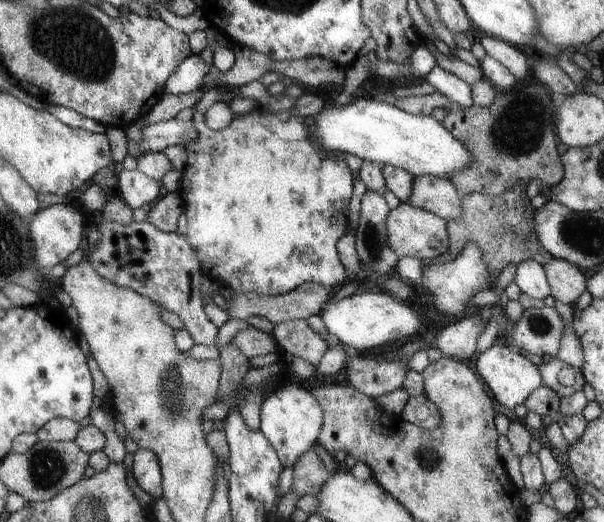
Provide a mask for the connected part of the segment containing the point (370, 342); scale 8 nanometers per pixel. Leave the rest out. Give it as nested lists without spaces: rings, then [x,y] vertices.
[[[361,291],[339,301],[329,298],[323,304],[319,316],[329,335],[337,337],[349,352],[360,355],[373,348],[395,344],[398,339],[409,338],[421,326],[417,314],[408,304],[402,304],[381,291]]]

